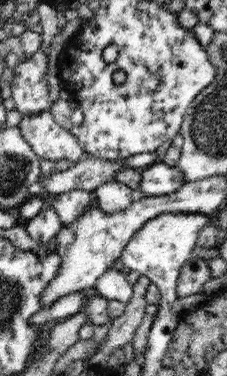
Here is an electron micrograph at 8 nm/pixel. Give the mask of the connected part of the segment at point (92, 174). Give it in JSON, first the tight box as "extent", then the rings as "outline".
{"extent":[37,157,124,195],"outline":[[[92,157],[90,159],[80,158],[75,161],[72,168],[64,171],[54,170],[50,176],[46,176],[37,169],[39,178],[37,182],[46,190],[47,194],[59,195],[70,190],[94,190],[106,182],[113,181],[115,173],[124,169],[118,161],[109,161]]]}

